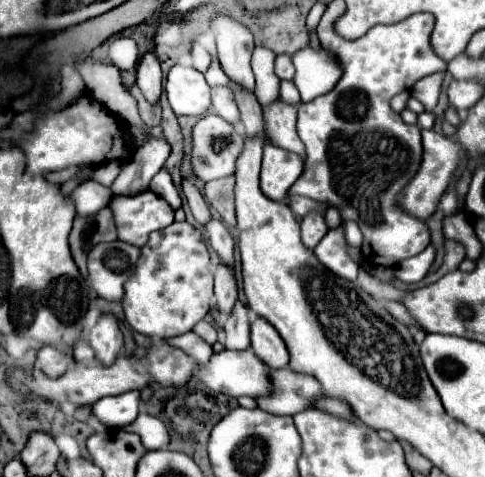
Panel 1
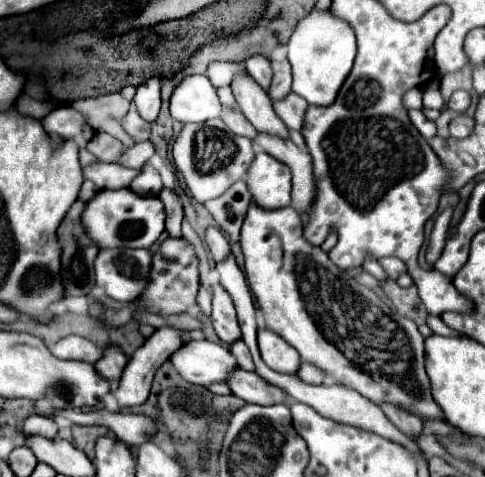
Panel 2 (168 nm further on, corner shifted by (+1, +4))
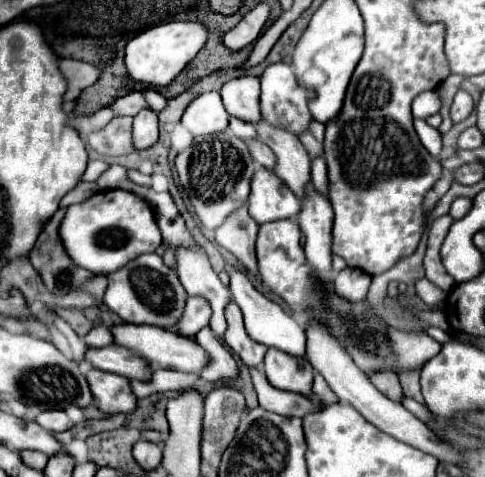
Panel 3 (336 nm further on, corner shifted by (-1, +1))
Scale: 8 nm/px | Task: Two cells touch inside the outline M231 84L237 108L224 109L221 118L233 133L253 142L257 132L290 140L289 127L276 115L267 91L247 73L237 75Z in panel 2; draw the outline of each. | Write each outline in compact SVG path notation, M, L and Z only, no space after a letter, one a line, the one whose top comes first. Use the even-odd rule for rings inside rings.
M247 73L237 75L231 84L237 108L252 123L256 132L290 140L289 127L276 115L267 91Z
M239 108L233 110L224 109L221 118L233 133L255 142L257 137L256 129L254 129L252 123L248 122L244 114L239 111Z

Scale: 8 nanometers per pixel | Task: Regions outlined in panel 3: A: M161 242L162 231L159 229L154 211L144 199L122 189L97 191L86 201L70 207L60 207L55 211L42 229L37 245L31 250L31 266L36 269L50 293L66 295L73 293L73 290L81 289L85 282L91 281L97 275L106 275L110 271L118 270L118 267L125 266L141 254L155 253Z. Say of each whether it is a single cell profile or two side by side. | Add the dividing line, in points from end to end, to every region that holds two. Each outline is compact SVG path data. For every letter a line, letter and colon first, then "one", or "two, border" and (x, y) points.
A: two, border (67, 207), (58, 229), (62, 243), (68, 255), (78, 265), (90, 269), (97, 274)

